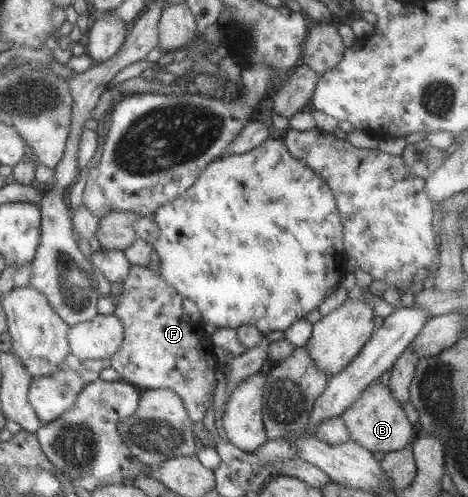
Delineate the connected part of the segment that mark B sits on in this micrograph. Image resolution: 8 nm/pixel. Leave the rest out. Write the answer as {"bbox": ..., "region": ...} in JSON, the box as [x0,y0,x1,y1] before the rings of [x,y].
{"bbox":[341,380,419,453],"region":[[[379,380],[371,382],[362,396],[341,417],[350,431],[351,439],[372,453],[400,451],[405,446],[412,445],[419,434],[414,431],[414,425],[406,417],[402,404],[395,399],[389,386],[381,385]]]}

